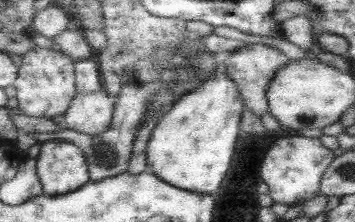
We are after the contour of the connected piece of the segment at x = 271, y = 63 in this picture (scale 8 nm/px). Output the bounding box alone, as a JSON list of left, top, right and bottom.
[221,42,290,117]

